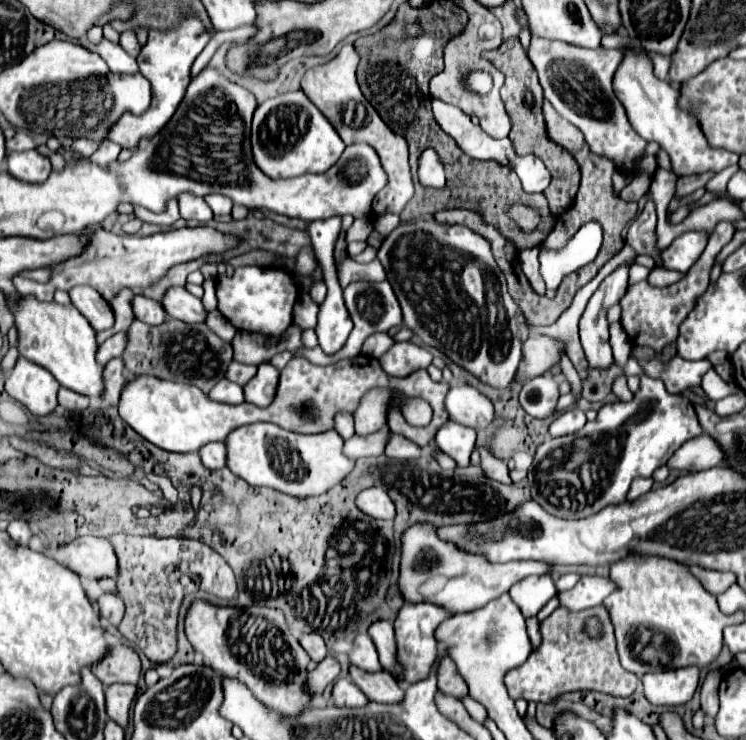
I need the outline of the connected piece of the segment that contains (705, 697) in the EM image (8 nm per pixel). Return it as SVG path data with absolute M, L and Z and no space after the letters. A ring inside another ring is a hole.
M713 668L707 672L703 684L701 684L701 708L707 712L707 718L713 720L719 708L719 698L717 698L717 688L721 682L721 668Z

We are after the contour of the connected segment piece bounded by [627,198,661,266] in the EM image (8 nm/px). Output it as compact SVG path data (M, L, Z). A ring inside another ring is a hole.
M649 198L643 212L637 216L637 220L631 224L627 232L627 244L637 250L637 254L649 254L655 258L655 264L661 266L659 252L655 250L655 202Z

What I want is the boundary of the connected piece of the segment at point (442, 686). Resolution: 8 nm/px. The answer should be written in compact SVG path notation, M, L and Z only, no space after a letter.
M445 658L439 662L437 688L443 694L451 694L455 698L461 698L467 694L467 684L465 684L465 680L461 680L461 674L457 672L457 666L453 664L451 658Z

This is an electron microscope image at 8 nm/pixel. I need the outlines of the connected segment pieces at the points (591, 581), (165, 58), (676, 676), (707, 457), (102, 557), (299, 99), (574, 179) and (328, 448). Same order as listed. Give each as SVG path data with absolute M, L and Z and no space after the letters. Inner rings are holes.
M583 576L571 590L559 592L559 606L569 612L579 612L603 604L603 600L615 590L615 584L609 578Z
M197 18L183 20L181 26L171 32L155 32L155 30L149 32L149 40L141 48L141 54L137 56L137 64L139 64L139 72L151 82L151 104L143 114L125 112L113 124L113 128L109 128L109 134L105 138L133 152L137 150L143 138L153 138L171 120L173 112L183 100L185 88L189 86L189 68L197 58L197 54L207 46L207 42L209 36L203 34L203 24Z
M687 666L643 676L645 698L657 706L679 706L693 698L699 686L699 668Z
M703 432L693 440L687 440L667 462L671 470L685 470L685 472L707 470L723 464L725 464L725 452L717 444L717 440L713 440L707 432Z
M83 536L67 546L59 546L57 550L43 548L43 552L53 556L57 562L63 562L65 556L69 568L77 572L81 578L93 578L93 580L117 578L119 572L115 550L105 538Z
M297 90L297 92L287 92L281 96L275 96L271 100L265 100L263 104L257 106L255 116L253 116L253 130L251 130L251 146L253 146L253 160L259 166L263 174L269 178L295 178L301 174L309 172L327 172L343 154L345 144L335 132L335 128L329 124L329 120L307 100L307 96Z
M507 38L503 40L503 44L497 50L491 52L483 52L483 58L491 60L503 74L505 74L505 86L501 88L501 98L505 102L505 110L511 118L511 132L509 132L509 140L515 146L515 152L519 156L525 154L535 154L537 158L541 158L545 162L545 166L549 168L553 180L549 184L549 188L543 192L549 208L555 216L559 216L565 208L569 208L569 204L573 204L573 198L577 194L579 188L579 180L581 180L581 172L577 162L573 160L573 156L569 156L569 152L565 152L561 146L553 144L547 136L545 130L545 122L543 122L543 114L541 114L541 104L543 104L543 90L541 84L537 80L537 72L531 64L531 60L527 58L527 52L523 50L519 38Z
M257 422L235 428L227 436L225 446L227 468L235 476L251 486L269 486L293 496L313 496L329 490L341 482L355 464L343 454L343 438L335 430L321 434L295 434L267 422Z

